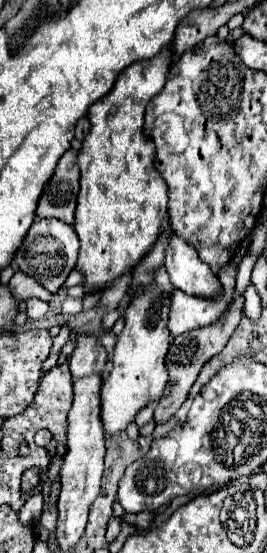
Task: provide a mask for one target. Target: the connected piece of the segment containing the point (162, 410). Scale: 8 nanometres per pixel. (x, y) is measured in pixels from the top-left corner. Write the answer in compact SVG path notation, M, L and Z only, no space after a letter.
M237 296L229 308L229 312L219 318L217 322L205 326L205 328L199 328L199 330L193 330L193 332L185 332L185 336L177 336L169 348L169 354L165 358L167 362L167 368L169 368L169 382L167 382L167 388L165 388L165 394L161 396L159 400L159 406L155 410L155 422L165 422L169 420L179 408L181 404L187 400L187 394L193 386L193 382L197 380L197 374L201 372L201 368L209 362L209 358L213 358L215 354L219 354L227 340L231 338L233 330L237 328L239 320L241 320L241 314L243 314L243 304L245 304L245 298L243 296Z

